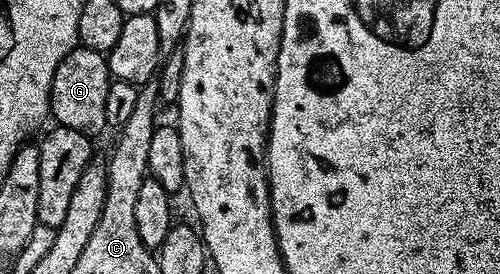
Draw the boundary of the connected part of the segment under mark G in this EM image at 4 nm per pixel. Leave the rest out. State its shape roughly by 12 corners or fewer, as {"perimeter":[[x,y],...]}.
{"perimeter":[[78,45],[51,80],[58,126],[104,131],[108,57]]}

